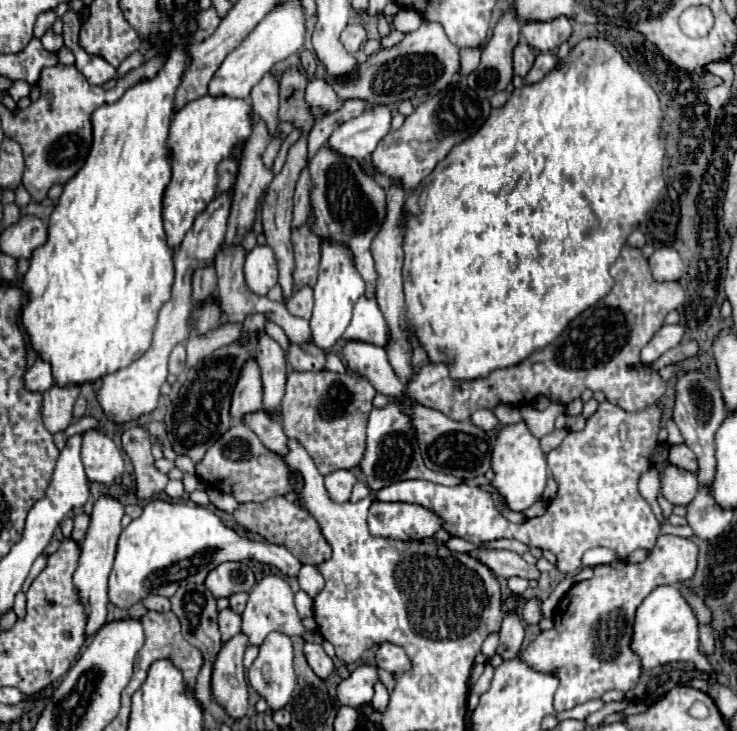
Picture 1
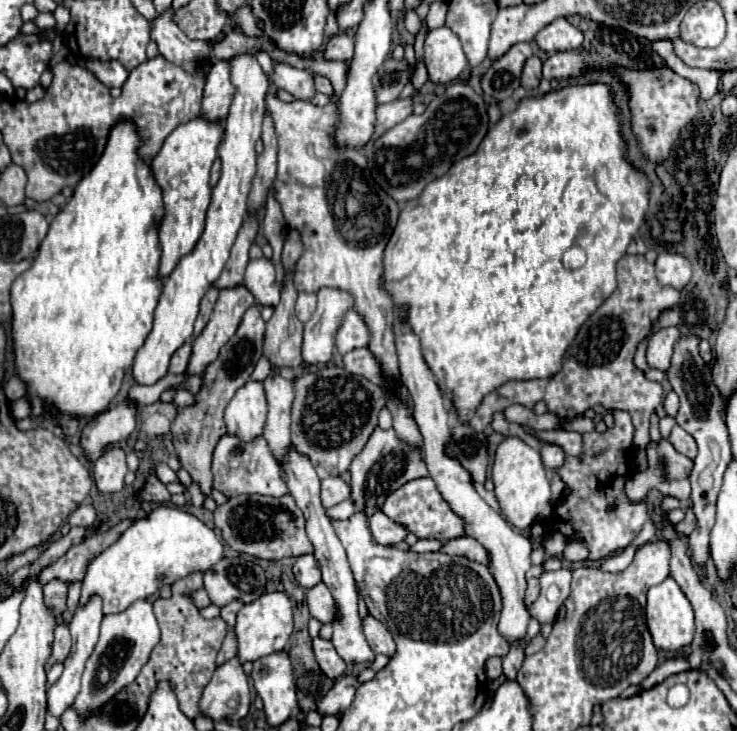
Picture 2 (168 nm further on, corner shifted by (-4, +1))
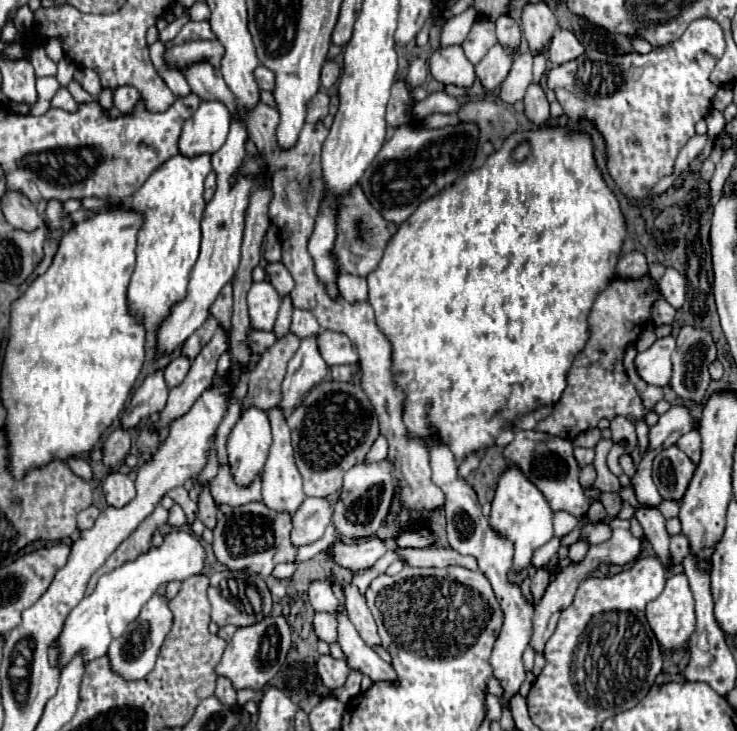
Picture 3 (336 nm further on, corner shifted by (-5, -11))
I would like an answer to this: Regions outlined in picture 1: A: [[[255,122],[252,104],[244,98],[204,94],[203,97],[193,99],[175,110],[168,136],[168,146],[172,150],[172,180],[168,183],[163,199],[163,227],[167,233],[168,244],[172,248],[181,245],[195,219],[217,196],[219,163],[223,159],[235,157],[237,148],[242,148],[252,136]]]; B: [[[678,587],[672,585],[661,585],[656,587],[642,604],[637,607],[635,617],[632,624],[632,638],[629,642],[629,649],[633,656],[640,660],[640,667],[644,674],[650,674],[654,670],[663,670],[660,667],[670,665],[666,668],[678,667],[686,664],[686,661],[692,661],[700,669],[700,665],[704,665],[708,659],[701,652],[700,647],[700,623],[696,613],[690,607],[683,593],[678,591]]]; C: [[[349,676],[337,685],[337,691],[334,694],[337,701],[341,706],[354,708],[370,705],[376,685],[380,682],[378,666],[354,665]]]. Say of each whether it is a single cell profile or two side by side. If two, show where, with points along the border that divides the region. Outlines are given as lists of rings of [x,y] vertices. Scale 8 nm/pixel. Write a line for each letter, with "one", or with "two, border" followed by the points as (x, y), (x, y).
A: one
B: one
C: one

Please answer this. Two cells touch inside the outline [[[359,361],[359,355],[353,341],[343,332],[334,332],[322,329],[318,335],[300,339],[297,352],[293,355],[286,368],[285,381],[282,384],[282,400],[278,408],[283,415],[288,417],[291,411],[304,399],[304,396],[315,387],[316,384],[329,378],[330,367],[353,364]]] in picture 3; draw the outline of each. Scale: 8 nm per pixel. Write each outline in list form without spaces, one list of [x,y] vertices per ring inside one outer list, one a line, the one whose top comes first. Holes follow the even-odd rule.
[[[322,329],[318,334],[318,347],[323,360],[330,367],[359,361],[359,355],[357,355],[353,341],[343,332]]]
[[[318,335],[300,339],[297,352],[286,368],[282,384],[282,400],[278,408],[288,417],[316,384],[329,378],[330,366],[325,363],[318,347]]]

